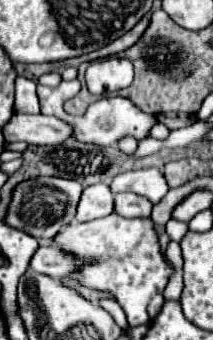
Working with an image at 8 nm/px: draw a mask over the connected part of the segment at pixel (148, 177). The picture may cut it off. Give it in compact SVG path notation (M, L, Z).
M148 168L148 170L134 170L134 172L118 174L110 184L110 192L112 194L134 192L134 194L148 198L152 204L158 204L166 196L168 184L158 168Z

